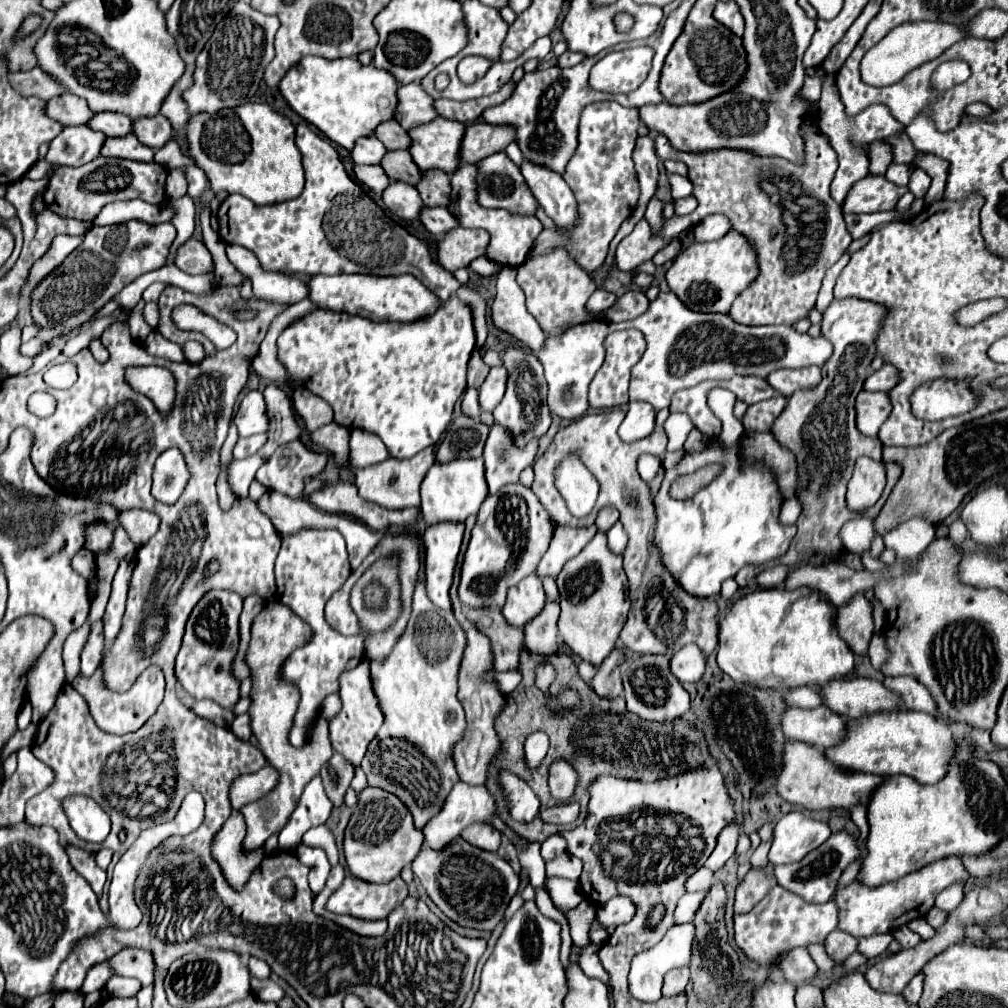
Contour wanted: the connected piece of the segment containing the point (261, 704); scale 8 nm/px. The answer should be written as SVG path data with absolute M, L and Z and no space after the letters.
M277 600L267 602L265 610L255 618L255 624L251 628L251 644L245 658L253 676L253 704L249 708L251 728L259 740L261 752L269 758L267 762L273 768L279 768L279 784L267 796L263 796L263 800L255 800L241 808L247 822L247 836L243 840L243 850L247 852L261 848L271 834L283 830L291 812L295 810L295 804L299 802L305 784L319 774L325 760L329 760L333 754L329 723L321 716L307 745L293 748L291 744L287 744L287 728L291 728L291 716L295 714L299 692L295 692L291 684L283 684L283 680L279 680L279 668L283 664L283 658L287 658L295 648L299 648L299 644L307 644L307 636L311 636L311 628L307 628L307 622L301 620L289 606Z

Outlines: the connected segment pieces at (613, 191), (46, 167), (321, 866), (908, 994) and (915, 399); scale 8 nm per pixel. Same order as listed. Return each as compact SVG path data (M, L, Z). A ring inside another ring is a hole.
M613 100L585 106L579 124L579 146L565 168L567 184L577 200L579 222L571 232L559 226L544 228L534 241L529 257L561 247L569 252L575 264L589 274L603 264L609 242L617 234L623 220L633 214L639 200L639 182L631 158L639 124L641 120L637 108L625 108ZM577 248L581 252L577 252Z
M45 160L37 161L28 171L25 176L31 180L38 180L45 177L49 170L56 171L59 166L48 163Z
M301 843L296 849L296 856L301 864L309 868L309 886L317 894L323 888L331 870L325 852L321 848L313 848Z
M917 974L917 976L907 984L907 988L903 990L903 996L905 996L911 1004L917 1004L917 1000L921 998L921 990L923 990L923 974Z
M933 380L911 396L911 406L923 420L943 420L947 416L965 414L975 408L975 404L975 394L959 380Z

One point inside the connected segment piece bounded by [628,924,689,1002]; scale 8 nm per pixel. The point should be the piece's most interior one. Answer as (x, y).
(647, 971)

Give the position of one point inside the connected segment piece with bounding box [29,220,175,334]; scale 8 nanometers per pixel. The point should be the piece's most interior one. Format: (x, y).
(110, 257)

